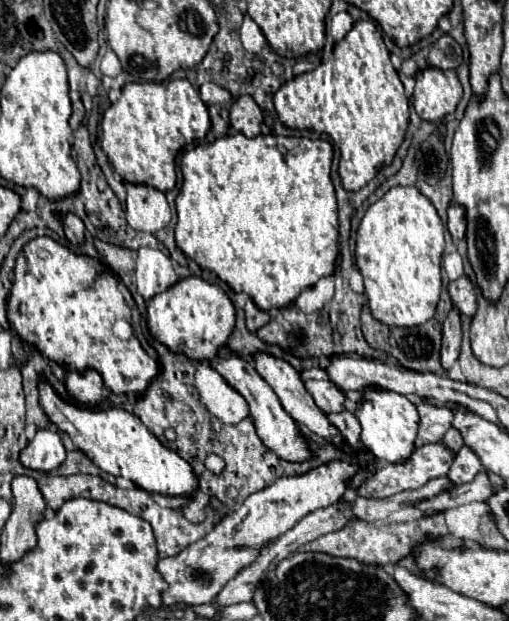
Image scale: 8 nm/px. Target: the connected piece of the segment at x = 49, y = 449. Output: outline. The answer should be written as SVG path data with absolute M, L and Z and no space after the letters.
M42 429L36 437L20 451L20 463L26 469L50 473L52 469L60 467L66 459L64 443L54 429Z

